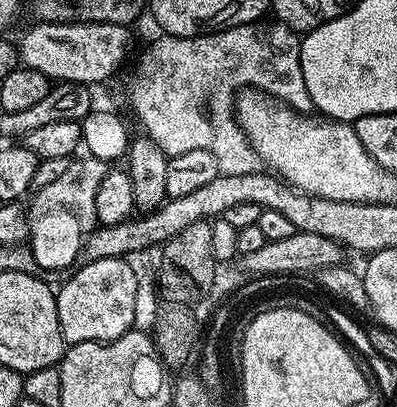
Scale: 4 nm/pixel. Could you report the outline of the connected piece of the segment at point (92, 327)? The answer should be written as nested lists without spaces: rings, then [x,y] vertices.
[[[127,257],[84,262],[72,272],[77,274],[69,273],[68,283],[56,290],[58,324],[68,346],[83,342],[112,342],[133,329],[140,282],[136,279],[135,268],[128,262],[131,261]]]

